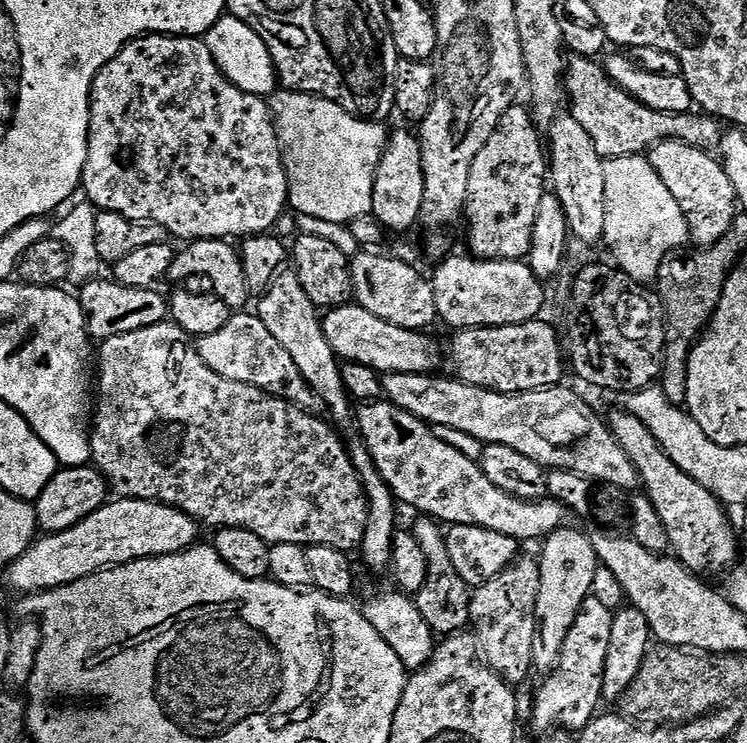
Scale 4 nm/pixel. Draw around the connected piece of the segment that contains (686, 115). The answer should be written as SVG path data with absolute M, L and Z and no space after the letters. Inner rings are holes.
M587 56L569 59L563 87L567 99L572 99L574 124L586 132L600 157L639 156L665 140L675 140L701 150L712 150L719 145L722 128L713 117L692 112L662 114L658 110L650 110L650 106L622 91L596 63L595 59Z

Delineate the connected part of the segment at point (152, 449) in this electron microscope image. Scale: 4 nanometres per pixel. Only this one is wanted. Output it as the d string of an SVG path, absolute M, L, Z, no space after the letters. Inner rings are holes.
M171 322L158 326L146 326L146 330L134 330L134 334L118 334L114 338L103 341L99 348L100 397L96 400L96 417L93 420L91 417L90 420L91 463L108 481L111 491L117 497L125 500L154 500L158 504L168 504L169 507L184 512L201 525L213 524L213 529L216 530L222 528L248 530L265 540L270 546L298 544L350 549L352 540L348 537L348 523L352 520L352 507L356 504L356 496L358 500L358 488L353 480L354 469L350 463L349 453L336 441L337 433L327 423L324 425L314 420L298 409L300 407L293 406L282 398L269 396L260 388L251 388L242 382L230 382L214 374L200 360L200 355L190 343L189 337L184 335L180 327Z

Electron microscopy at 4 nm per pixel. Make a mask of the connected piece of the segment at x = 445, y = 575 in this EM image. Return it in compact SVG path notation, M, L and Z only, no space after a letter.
M423 514L415 517L417 520L410 525L412 537L422 546L422 554L426 554L428 569L426 570L426 583L420 592L415 593L416 609L426 622L426 626L437 637L447 638L459 633L462 626L469 623L468 604L470 597L469 585L465 584L460 575L454 570L450 562L448 538L445 529L430 516Z

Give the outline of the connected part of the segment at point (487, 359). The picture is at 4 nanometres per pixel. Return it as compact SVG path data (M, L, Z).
M544 318L497 328L462 328L448 348L451 375L463 384L503 395L538 391L559 385L566 372L566 352L561 337Z

